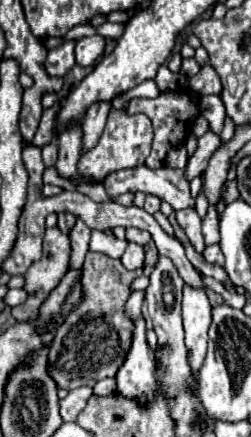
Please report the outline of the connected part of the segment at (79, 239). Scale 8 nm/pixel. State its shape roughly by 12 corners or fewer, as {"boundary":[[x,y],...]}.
{"boundary":[[78,219],[70,231],[70,269],[82,269],[90,229]]}

